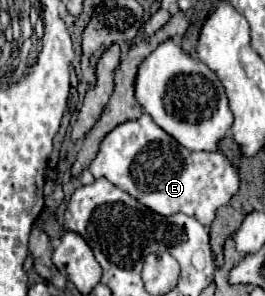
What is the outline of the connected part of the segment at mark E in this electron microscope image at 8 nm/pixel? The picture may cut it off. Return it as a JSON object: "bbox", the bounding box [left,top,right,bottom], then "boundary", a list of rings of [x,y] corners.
{"bbox":[89,114,239,226],"boundary":[[[149,114],[123,122],[101,142],[97,158],[89,166],[95,178],[107,178],[125,190],[149,210],[171,216],[177,212],[191,214],[203,226],[211,226],[217,208],[225,206],[239,190],[239,172],[221,152],[179,150],[179,142],[159,128]]]}

